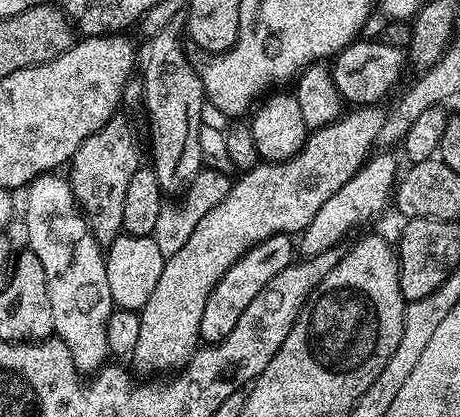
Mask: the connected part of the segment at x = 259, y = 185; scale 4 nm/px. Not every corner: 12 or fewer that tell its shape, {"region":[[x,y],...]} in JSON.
{"region":[[361,105],[258,162],[168,256],[131,362],[176,372],[223,273],[323,209],[378,142]]}

